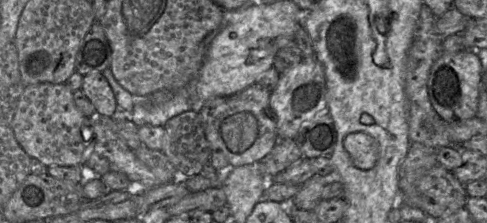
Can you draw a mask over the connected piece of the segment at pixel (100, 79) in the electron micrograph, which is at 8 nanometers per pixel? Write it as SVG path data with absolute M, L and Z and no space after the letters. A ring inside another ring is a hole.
M94 72L84 76L81 90L94 105L97 114L111 117L115 113L116 99L102 72Z

